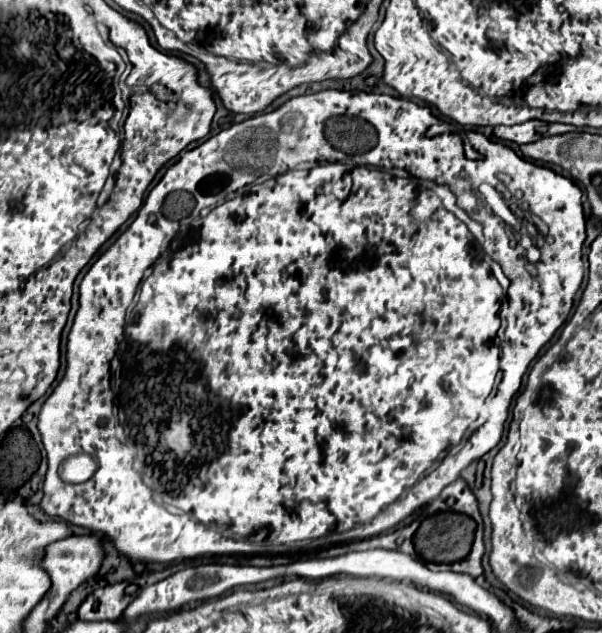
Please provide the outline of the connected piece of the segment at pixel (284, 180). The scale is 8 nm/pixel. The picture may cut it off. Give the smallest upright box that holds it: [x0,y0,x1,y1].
[38,91,586,563]

